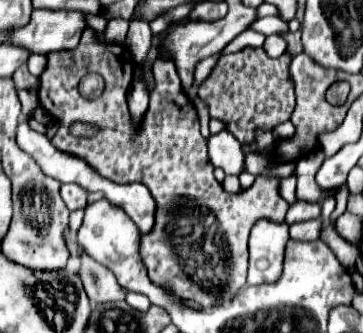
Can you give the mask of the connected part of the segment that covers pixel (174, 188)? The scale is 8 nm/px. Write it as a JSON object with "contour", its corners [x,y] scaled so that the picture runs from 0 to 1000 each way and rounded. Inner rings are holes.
{"contour":[[[240,75],[223,123],[207,147],[174,147],[146,153],[129,165],[129,201],[107,231],[107,309],[157,369],[163,387],[140,411],[140,429],[185,459],[201,459],[212,471],[229,471],[245,483],[251,502],[262,502],[284,532],[317,544],[317,550],[394,550],[416,574],[433,634],[427,634],[427,676],[410,700],[388,706],[383,724],[383,760],[405,802],[410,838],[427,856],[455,862],[466,880],[504,892],[504,898],[537,898],[554,922],[581,922],[598,910],[614,910],[620,898],[642,898],[647,880],[658,880],[664,862],[680,850],[680,808],[686,808],[686,760],[680,760],[680,724],[686,694],[697,670],[719,652],[780,664],[791,640],[791,604],[769,586],[769,544],[774,532],[747,526],[708,526],[702,550],[686,568],[669,568],[658,580],[625,580],[614,556],[587,526],[587,495],[570,465],[570,423],[548,393],[543,333],[526,309],[526,297],[504,279],[499,237],[488,225],[482,189],[466,171],[438,171],[427,201],[427,261],[416,273],[410,327],[399,333],[394,357],[383,369],[366,369],[355,321],[350,321],[350,267],[366,237],[372,183],[350,171],[350,195],[339,195],[339,171],[317,165],[306,153],[300,129],[278,129],[267,117],[267,99]],[[245,213],[267,213],[289,237],[289,273],[267,297],[234,297],[212,273],[212,255],[229,225]],[[234,363],[273,375],[267,411],[201,411],[190,399],[196,369]]]}

